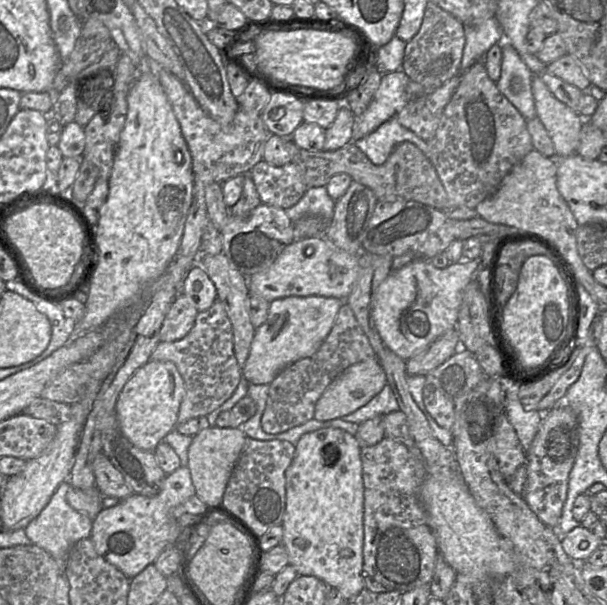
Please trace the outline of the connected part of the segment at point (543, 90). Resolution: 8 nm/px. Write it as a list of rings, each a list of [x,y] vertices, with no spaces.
[[[540,75],[533,77],[532,91],[537,117],[552,139],[556,157],[577,153],[583,124],[582,116],[558,100]]]

